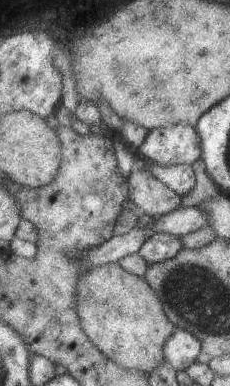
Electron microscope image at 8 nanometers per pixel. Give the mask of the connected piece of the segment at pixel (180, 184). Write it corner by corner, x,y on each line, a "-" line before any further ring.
146,161
145,168
153,176
156,176
158,181
161,181
166,187
175,191
179,196
188,193
195,184
195,175
191,165
161,166

